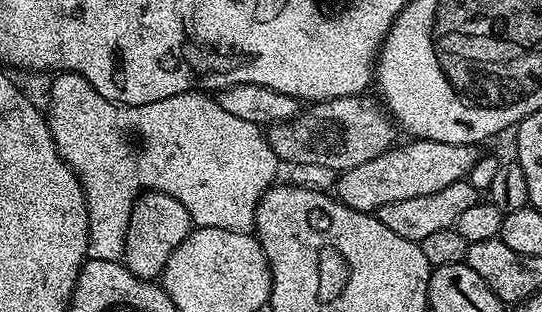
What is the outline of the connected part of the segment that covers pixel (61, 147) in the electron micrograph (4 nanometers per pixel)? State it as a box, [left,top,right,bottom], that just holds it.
[47,73,279,261]

